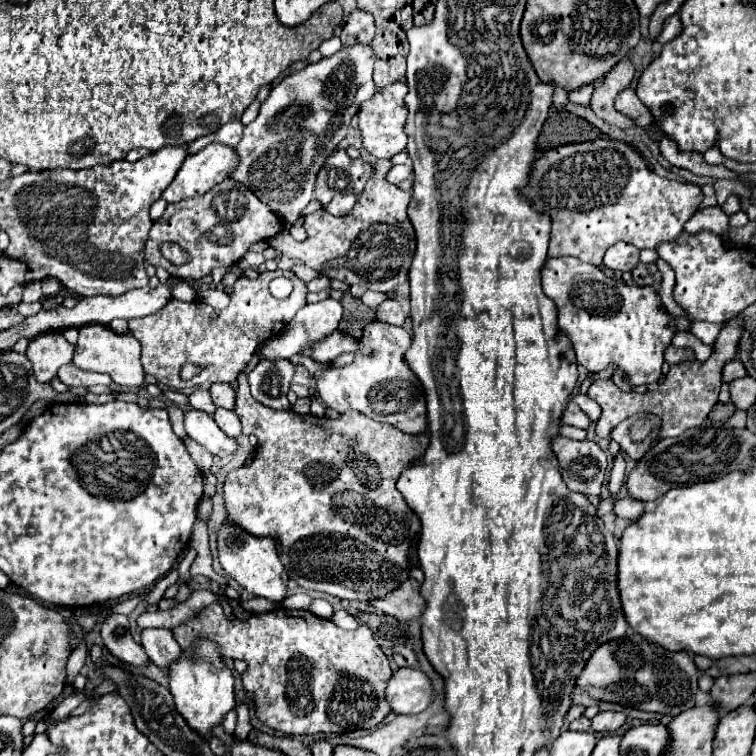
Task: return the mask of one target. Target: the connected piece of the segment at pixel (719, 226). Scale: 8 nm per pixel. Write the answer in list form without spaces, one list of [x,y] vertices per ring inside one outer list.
[[[719,206],[699,209],[695,216],[685,224],[687,234],[699,234],[701,230],[709,230],[713,234],[723,235],[729,229],[729,217]]]

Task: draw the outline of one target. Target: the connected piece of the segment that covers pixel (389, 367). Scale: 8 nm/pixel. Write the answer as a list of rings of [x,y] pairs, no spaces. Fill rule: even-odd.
[[[371,322],[363,330],[361,346],[355,360],[343,368],[329,368],[317,378],[317,392],[327,406],[327,418],[339,418],[347,410],[363,412],[373,420],[395,424],[401,432],[421,434],[427,430],[427,402],[423,384],[415,378],[405,362],[405,352],[411,344],[411,334],[397,326]],[[333,408],[333,410],[329,410]]]

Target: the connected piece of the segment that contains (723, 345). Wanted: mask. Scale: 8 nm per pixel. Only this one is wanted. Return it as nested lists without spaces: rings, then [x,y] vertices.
[[[735,316],[731,320],[725,322],[725,326],[721,328],[719,336],[713,342],[713,352],[705,362],[699,362],[697,358],[691,362],[679,362],[679,364],[671,364],[665,382],[661,384],[663,388],[657,388],[653,392],[645,392],[645,394],[637,394],[637,392],[621,392],[611,380],[597,380],[589,386],[587,396],[591,400],[595,400],[601,406],[601,418],[595,426],[595,432],[600,438],[608,438],[610,432],[623,420],[629,418],[635,412],[651,412],[657,414],[661,418],[661,430],[659,430],[659,438],[667,438],[673,434],[681,434],[689,428],[699,426],[707,414],[711,412],[711,408],[717,404],[717,394],[719,394],[719,386],[721,386],[721,372],[723,366],[727,362],[731,362],[737,354],[739,348],[739,340],[745,328],[745,320],[741,316]]]

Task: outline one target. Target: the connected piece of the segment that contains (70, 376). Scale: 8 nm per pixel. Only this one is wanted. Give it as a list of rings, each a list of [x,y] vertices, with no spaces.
[[[65,364],[63,368],[59,368],[59,378],[67,384],[67,386],[97,386],[97,384],[111,384],[111,376],[107,374],[99,374],[99,372],[87,372],[77,368],[75,364]]]

